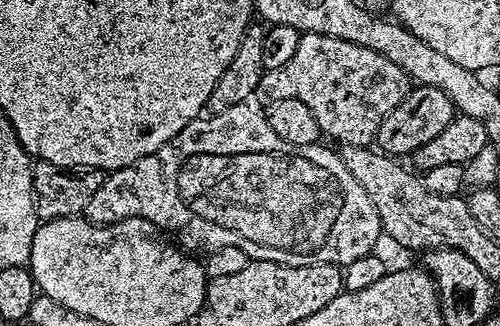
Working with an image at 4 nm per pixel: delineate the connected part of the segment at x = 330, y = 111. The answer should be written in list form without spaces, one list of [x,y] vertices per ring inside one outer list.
[[[307,31],[287,65],[279,65],[279,69],[261,76],[255,99],[261,105],[288,99],[303,101],[315,113],[322,136],[330,135],[341,145],[367,147],[376,140],[379,125],[405,100],[410,87],[411,80],[405,71],[375,49]]]

